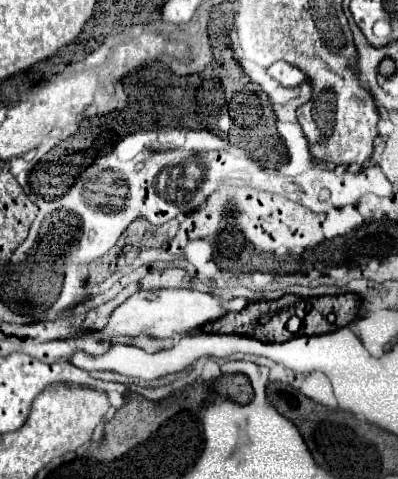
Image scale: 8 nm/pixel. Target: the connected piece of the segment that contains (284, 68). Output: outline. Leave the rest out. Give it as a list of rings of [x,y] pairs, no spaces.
[[[284,60],[274,62],[274,64],[268,68],[268,74],[270,74],[272,78],[276,78],[276,80],[278,80],[282,86],[286,86],[286,88],[298,86],[298,84],[302,84],[302,82],[306,80],[304,72],[302,72],[298,66],[288,64],[288,62],[284,62]]]

